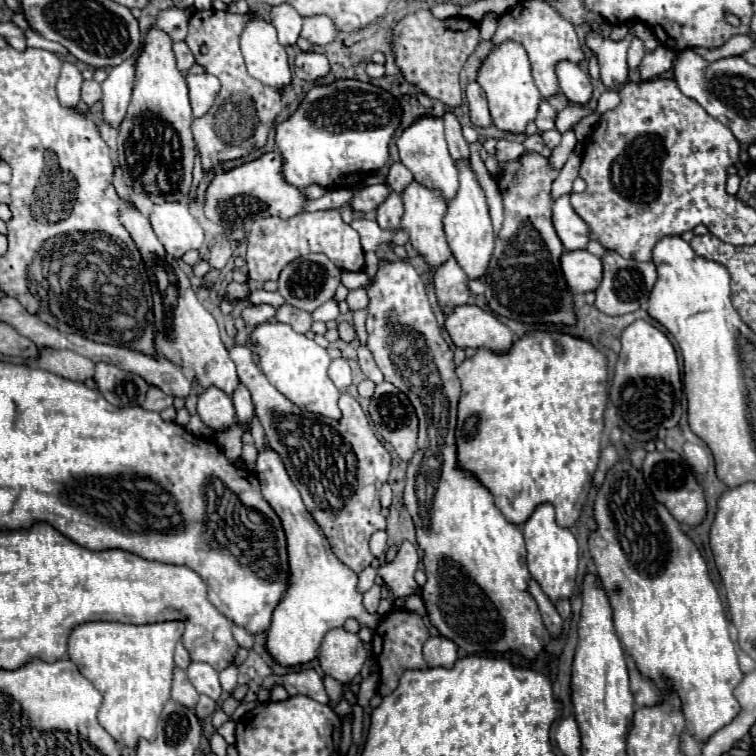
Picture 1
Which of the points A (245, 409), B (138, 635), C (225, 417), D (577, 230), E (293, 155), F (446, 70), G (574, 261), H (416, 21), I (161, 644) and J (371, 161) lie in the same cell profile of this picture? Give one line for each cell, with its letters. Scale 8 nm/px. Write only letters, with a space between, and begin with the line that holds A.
A
B I
C
D
E J
F H
G

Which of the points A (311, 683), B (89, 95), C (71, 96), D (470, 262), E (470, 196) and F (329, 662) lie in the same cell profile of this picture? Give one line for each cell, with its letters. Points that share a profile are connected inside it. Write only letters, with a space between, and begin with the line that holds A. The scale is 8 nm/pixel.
A
B
C
D E
F

